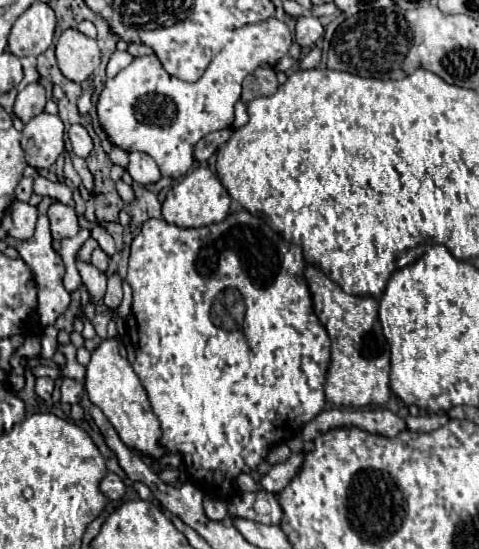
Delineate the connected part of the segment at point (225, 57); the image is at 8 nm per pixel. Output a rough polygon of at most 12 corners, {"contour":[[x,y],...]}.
{"contour":[[285,22],[243,26],[193,84],[155,54],[107,84],[97,114],[113,144],[165,178],[231,128],[243,80],[289,52]]}

